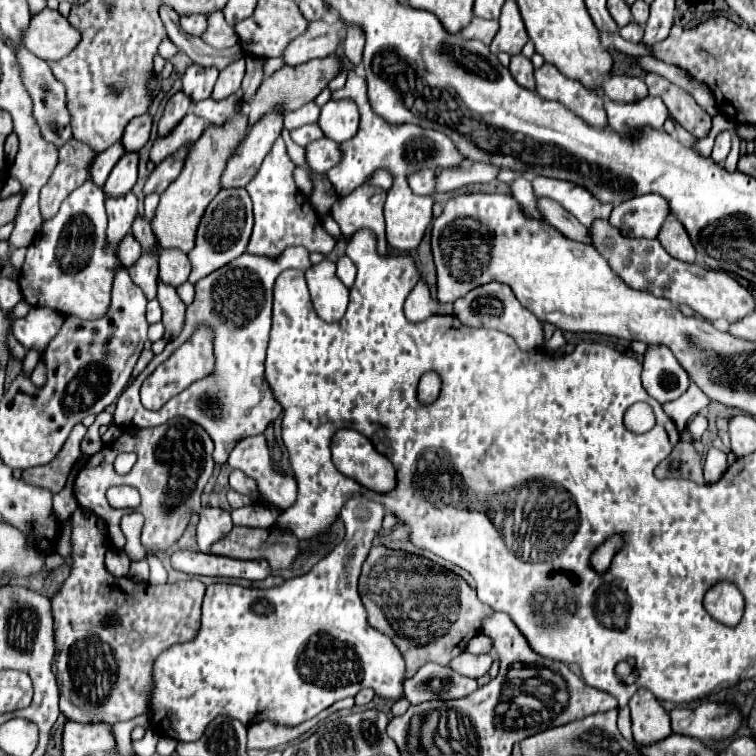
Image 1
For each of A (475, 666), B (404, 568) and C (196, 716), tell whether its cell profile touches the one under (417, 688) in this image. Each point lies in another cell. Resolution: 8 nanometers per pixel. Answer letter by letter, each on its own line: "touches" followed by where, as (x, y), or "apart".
A: touches (460, 673)
B: touches (426, 664)
C: touches (403, 688)

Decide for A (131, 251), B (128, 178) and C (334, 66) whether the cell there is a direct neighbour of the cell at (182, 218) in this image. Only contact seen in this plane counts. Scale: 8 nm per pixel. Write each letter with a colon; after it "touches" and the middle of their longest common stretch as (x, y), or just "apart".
A: apart
B: apart
C: touches (246, 118)

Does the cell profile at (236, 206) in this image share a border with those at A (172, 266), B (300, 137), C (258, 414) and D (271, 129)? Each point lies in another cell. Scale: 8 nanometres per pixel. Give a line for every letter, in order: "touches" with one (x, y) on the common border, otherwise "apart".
A: touches (190, 268)
B: apart
C: touches (219, 267)
D: touches (233, 187)

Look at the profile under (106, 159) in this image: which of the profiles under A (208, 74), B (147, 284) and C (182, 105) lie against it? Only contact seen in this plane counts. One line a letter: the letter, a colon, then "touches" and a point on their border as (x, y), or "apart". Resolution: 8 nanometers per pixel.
A: apart
B: apart
C: apart

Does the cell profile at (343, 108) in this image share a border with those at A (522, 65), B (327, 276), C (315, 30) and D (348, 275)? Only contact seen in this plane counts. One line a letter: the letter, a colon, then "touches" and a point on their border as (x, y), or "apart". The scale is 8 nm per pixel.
A: apart
B: apart
C: apart
D: apart

